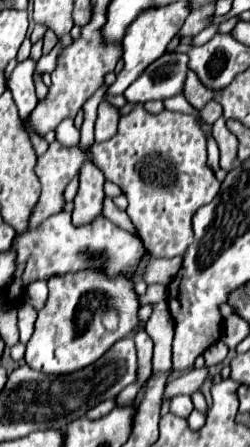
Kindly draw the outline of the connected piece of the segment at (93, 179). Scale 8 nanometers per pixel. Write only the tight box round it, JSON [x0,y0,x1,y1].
[73,159,105,225]

